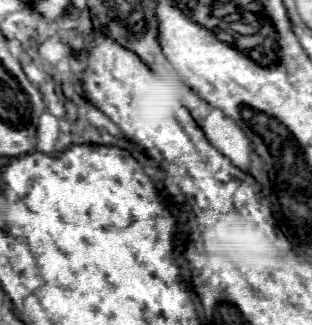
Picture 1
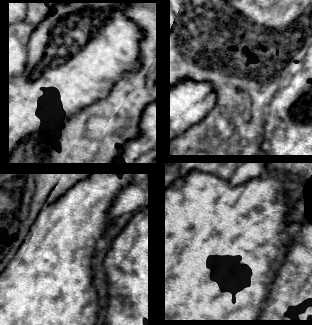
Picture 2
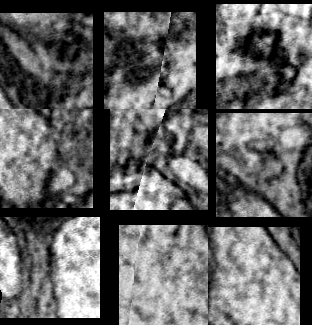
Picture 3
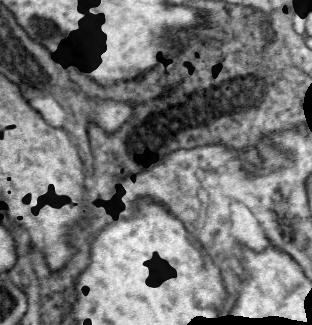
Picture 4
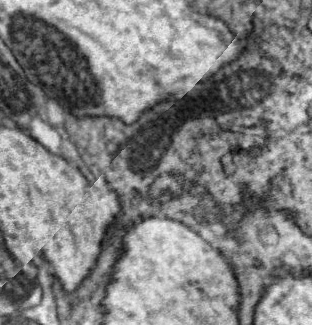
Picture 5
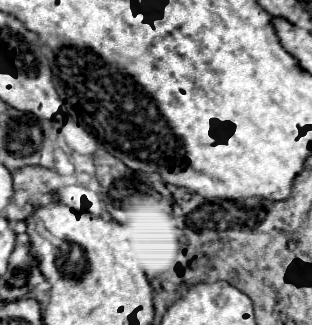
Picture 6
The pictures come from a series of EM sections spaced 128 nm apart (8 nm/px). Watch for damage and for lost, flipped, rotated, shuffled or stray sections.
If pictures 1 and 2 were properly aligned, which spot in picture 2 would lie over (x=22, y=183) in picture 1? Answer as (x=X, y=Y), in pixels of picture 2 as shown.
(x=291, y=188)

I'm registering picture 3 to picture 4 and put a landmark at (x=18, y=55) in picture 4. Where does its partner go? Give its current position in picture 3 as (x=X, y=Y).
(x=6, y=79)

